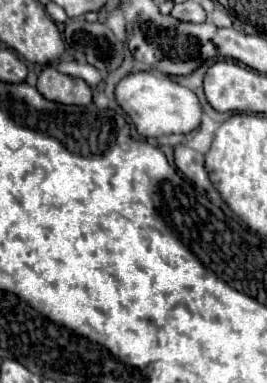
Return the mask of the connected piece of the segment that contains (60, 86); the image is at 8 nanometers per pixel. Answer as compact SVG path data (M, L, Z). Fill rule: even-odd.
M53 64L45 66L37 80L37 90L53 102L59 104L91 104L91 88L81 80L67 74L61 74Z

